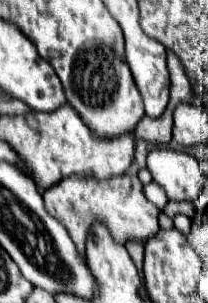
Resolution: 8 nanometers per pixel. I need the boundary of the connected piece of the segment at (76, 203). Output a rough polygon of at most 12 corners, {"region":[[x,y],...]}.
{"region":[[130,175],[66,177],[44,191],[84,253],[96,217],[114,239],[146,241],[158,207]]}

